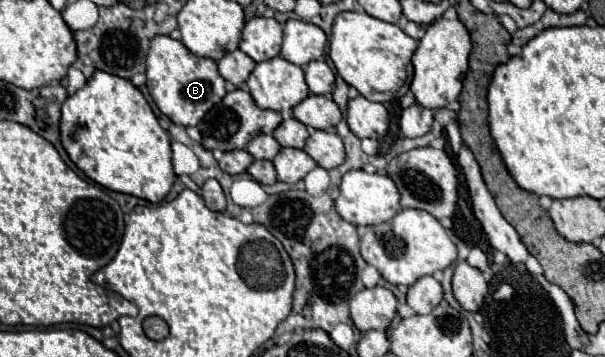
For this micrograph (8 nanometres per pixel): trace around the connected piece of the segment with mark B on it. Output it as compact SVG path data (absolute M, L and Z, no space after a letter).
M155 36L147 54L147 88L157 108L179 126L197 126L203 116L227 94L225 80L217 72L217 62L191 54L181 40Z

